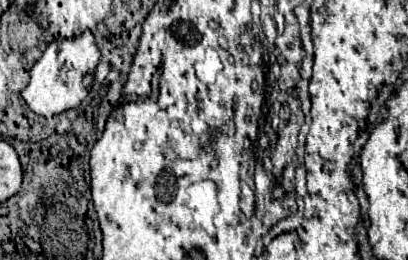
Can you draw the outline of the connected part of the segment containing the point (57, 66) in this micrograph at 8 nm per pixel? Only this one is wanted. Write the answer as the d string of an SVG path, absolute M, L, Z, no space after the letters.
M84 31L76 39L52 41L44 51L44 55L32 67L32 79L28 87L22 91L24 101L36 115L42 117L52 117L62 111L78 107L92 87L98 61L100 61L100 51L90 31Z

